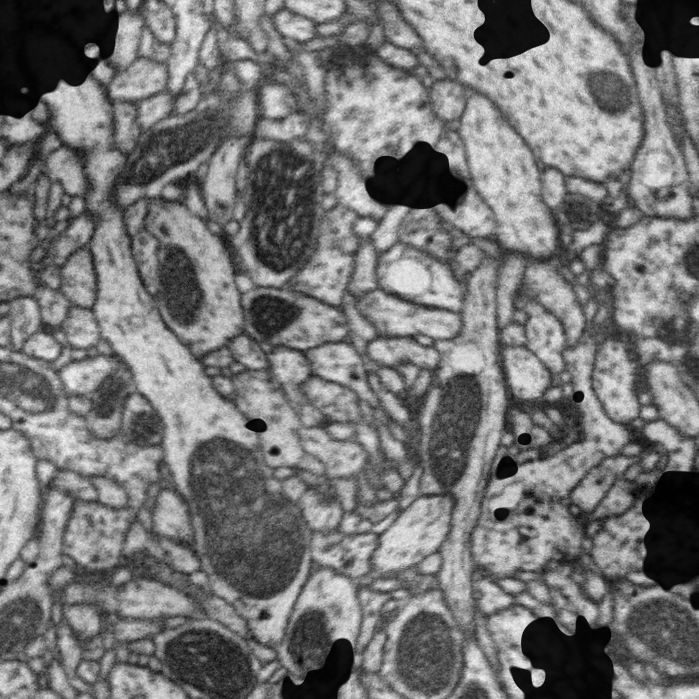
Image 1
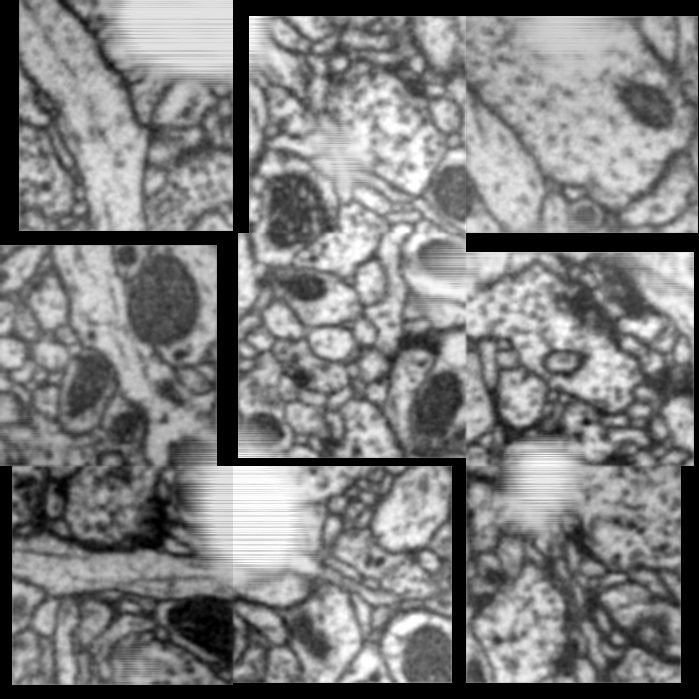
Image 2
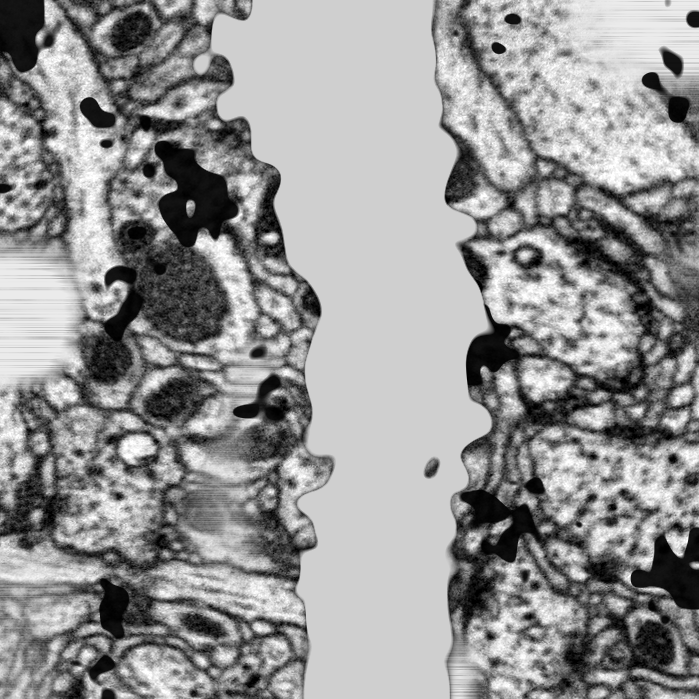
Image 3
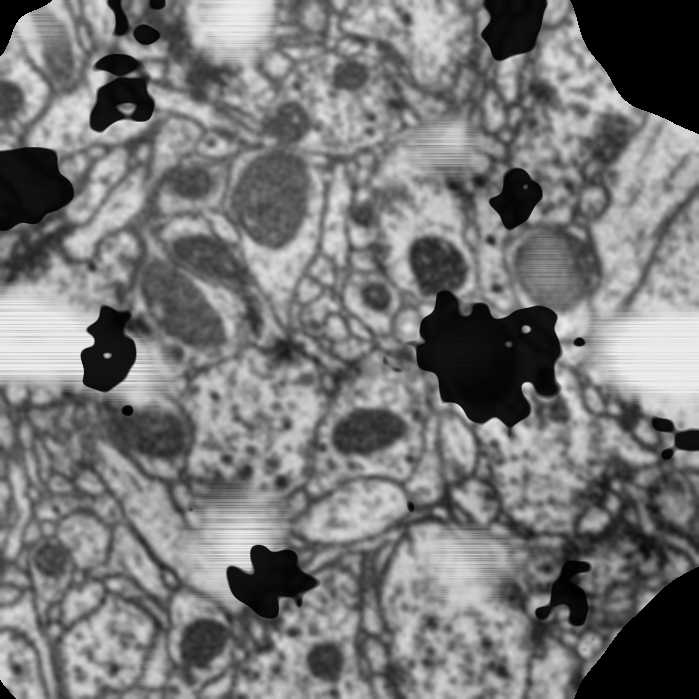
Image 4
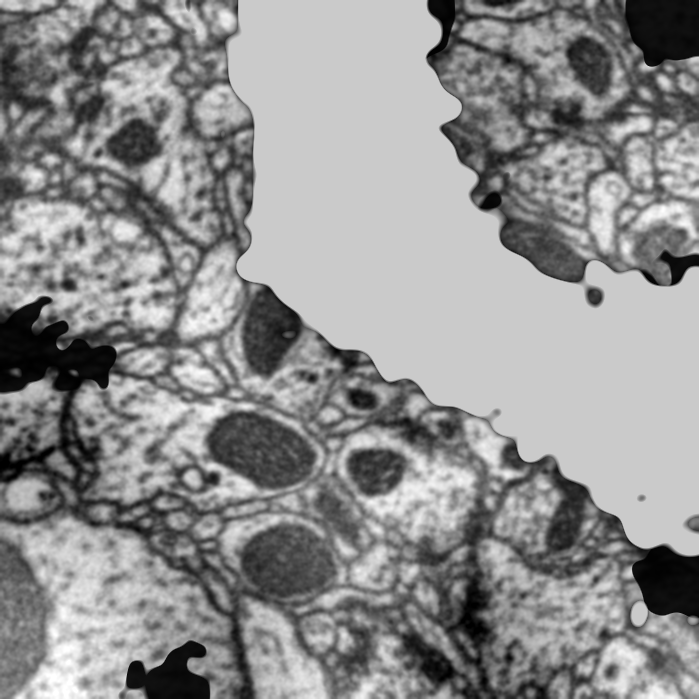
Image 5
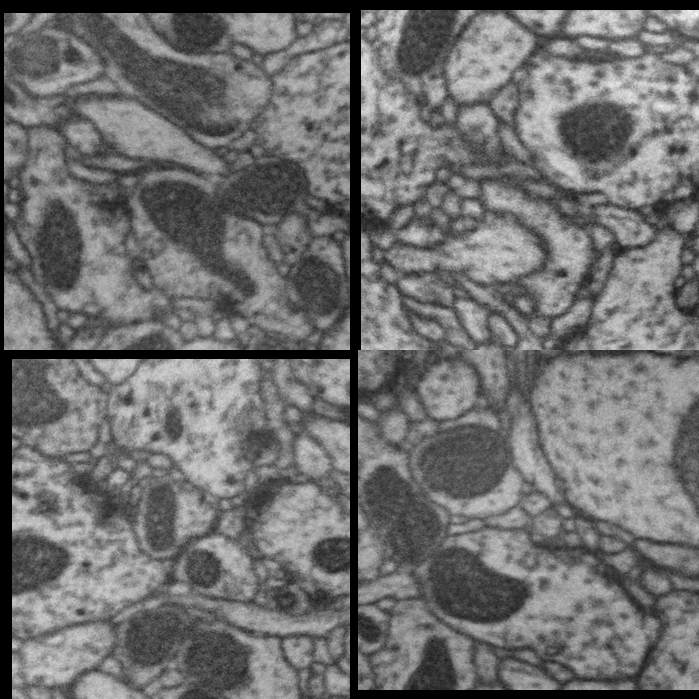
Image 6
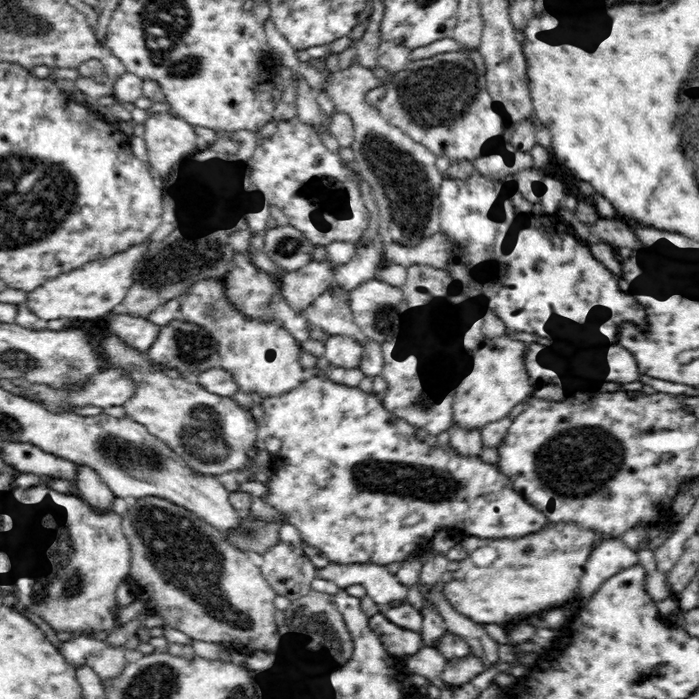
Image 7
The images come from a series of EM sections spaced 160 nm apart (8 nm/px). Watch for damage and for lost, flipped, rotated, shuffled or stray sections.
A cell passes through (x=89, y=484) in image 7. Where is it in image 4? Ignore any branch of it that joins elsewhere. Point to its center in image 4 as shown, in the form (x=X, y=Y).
(x=125, y=203)

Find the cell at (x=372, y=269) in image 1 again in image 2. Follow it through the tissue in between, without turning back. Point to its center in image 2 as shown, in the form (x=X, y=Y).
(x=370, y=282)

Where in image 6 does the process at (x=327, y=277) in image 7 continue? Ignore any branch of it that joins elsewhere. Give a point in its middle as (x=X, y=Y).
(x=299, y=650)

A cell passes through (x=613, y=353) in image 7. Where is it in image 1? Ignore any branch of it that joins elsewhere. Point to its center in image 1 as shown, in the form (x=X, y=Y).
(x=526, y=377)

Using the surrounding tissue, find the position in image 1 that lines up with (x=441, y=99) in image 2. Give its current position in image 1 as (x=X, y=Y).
(x=441, y=70)

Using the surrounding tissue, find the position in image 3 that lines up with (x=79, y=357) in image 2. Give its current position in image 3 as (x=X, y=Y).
(x=92, y=350)

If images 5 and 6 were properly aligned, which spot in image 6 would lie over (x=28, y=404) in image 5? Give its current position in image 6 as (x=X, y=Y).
(x=697, y=664)

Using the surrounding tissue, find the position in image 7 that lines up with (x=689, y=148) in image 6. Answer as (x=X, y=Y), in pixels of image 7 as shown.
(x=670, y=481)

